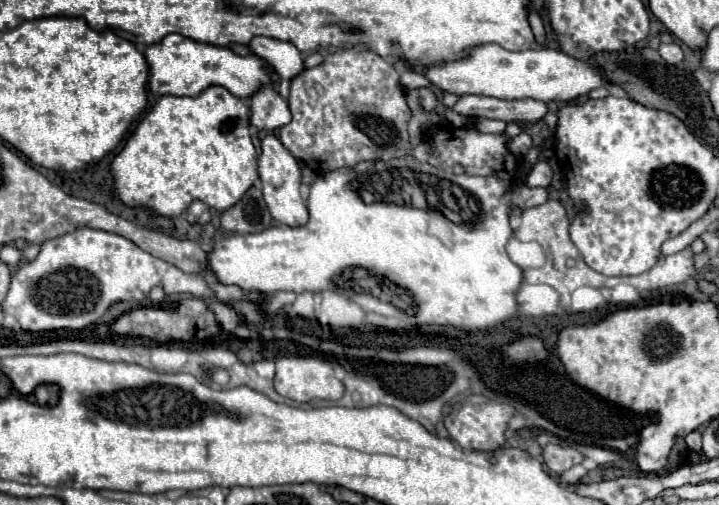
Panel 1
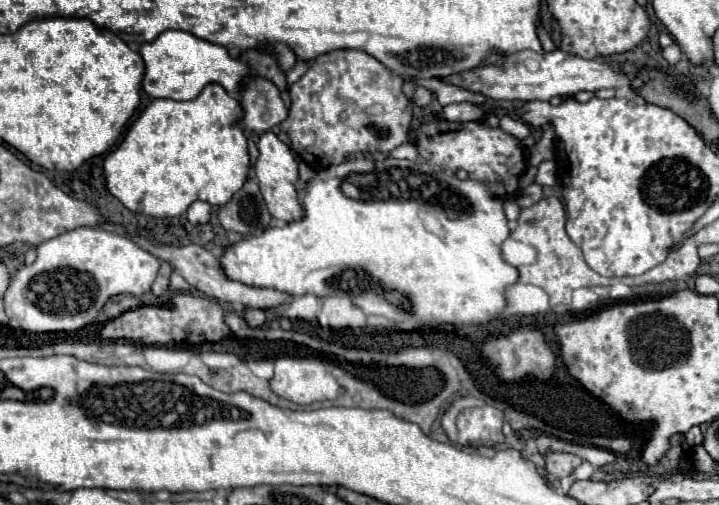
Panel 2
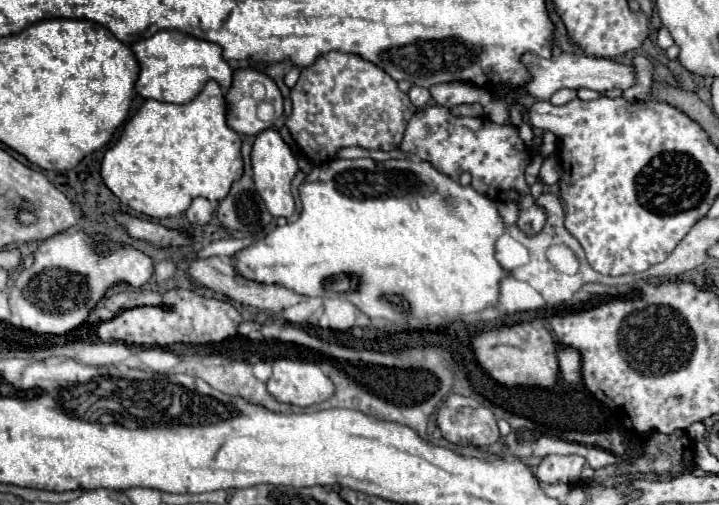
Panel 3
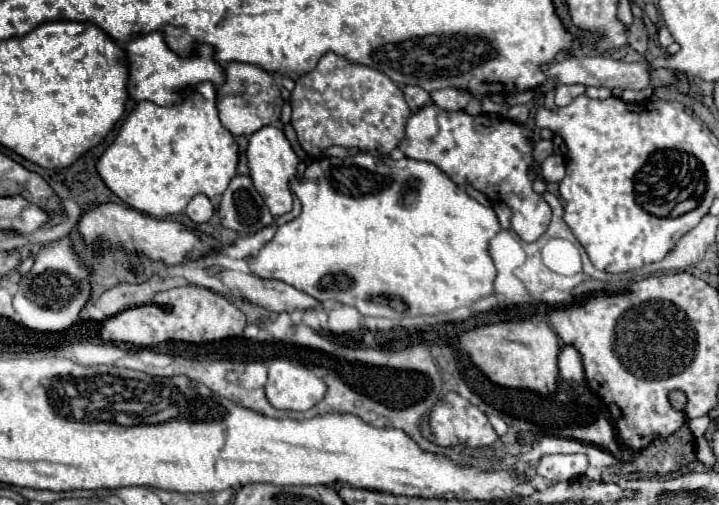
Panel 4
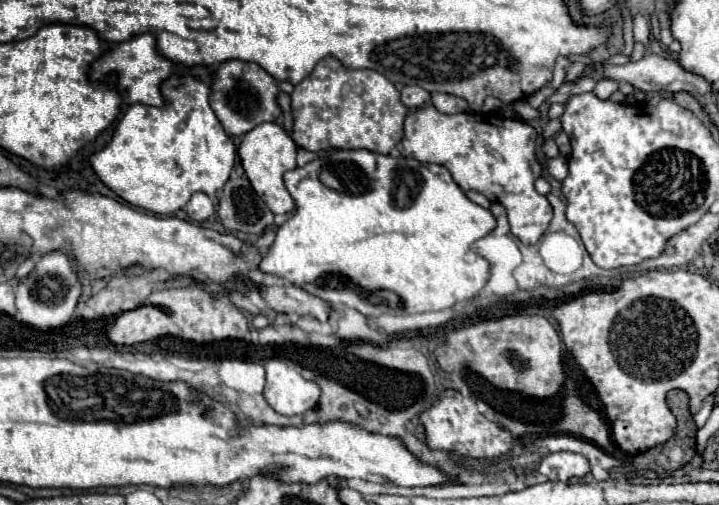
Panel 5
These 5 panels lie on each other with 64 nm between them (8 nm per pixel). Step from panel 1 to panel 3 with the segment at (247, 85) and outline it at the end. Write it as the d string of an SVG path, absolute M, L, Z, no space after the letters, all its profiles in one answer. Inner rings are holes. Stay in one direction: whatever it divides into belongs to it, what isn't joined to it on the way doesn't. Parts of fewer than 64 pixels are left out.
M160 30L154 36L136 42L132 52L140 68L134 90L142 98L186 104L202 90L208 80L216 80L224 90L232 84L232 68L226 60L222 60L222 48L218 44L180 34L176 30Z

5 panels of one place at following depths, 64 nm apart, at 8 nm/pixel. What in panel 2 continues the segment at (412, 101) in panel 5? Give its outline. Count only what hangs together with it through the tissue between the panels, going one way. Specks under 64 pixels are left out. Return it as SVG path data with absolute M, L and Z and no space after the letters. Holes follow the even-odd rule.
M416 86L412 100L414 100L416 106L422 106L422 108L424 108L424 106L428 106L428 104L432 102L432 92L426 90L424 86Z

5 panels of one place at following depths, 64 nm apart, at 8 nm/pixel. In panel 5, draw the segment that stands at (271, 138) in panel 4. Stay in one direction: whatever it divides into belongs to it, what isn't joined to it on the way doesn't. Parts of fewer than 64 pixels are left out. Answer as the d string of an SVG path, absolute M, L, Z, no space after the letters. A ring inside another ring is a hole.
M274 122L258 124L254 130L244 134L244 138L238 146L238 156L240 156L240 164L246 172L246 178L250 180L256 194L264 200L264 204L268 204L268 208L274 214L292 212L294 210L294 200L284 186L282 174L288 168L296 168L296 144L286 134L286 130L278 124L274 124Z

